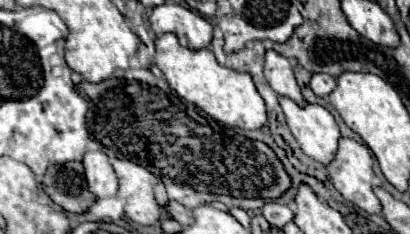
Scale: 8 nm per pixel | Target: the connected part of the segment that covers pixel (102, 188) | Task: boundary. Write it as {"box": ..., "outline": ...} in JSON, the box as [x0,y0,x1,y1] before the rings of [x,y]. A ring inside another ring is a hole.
{"box":[82,152,118,198],"outline":[[[86,152],[82,164],[84,164],[86,182],[88,182],[88,188],[92,190],[92,194],[96,194],[98,198],[116,196],[118,176],[104,152]]]}

